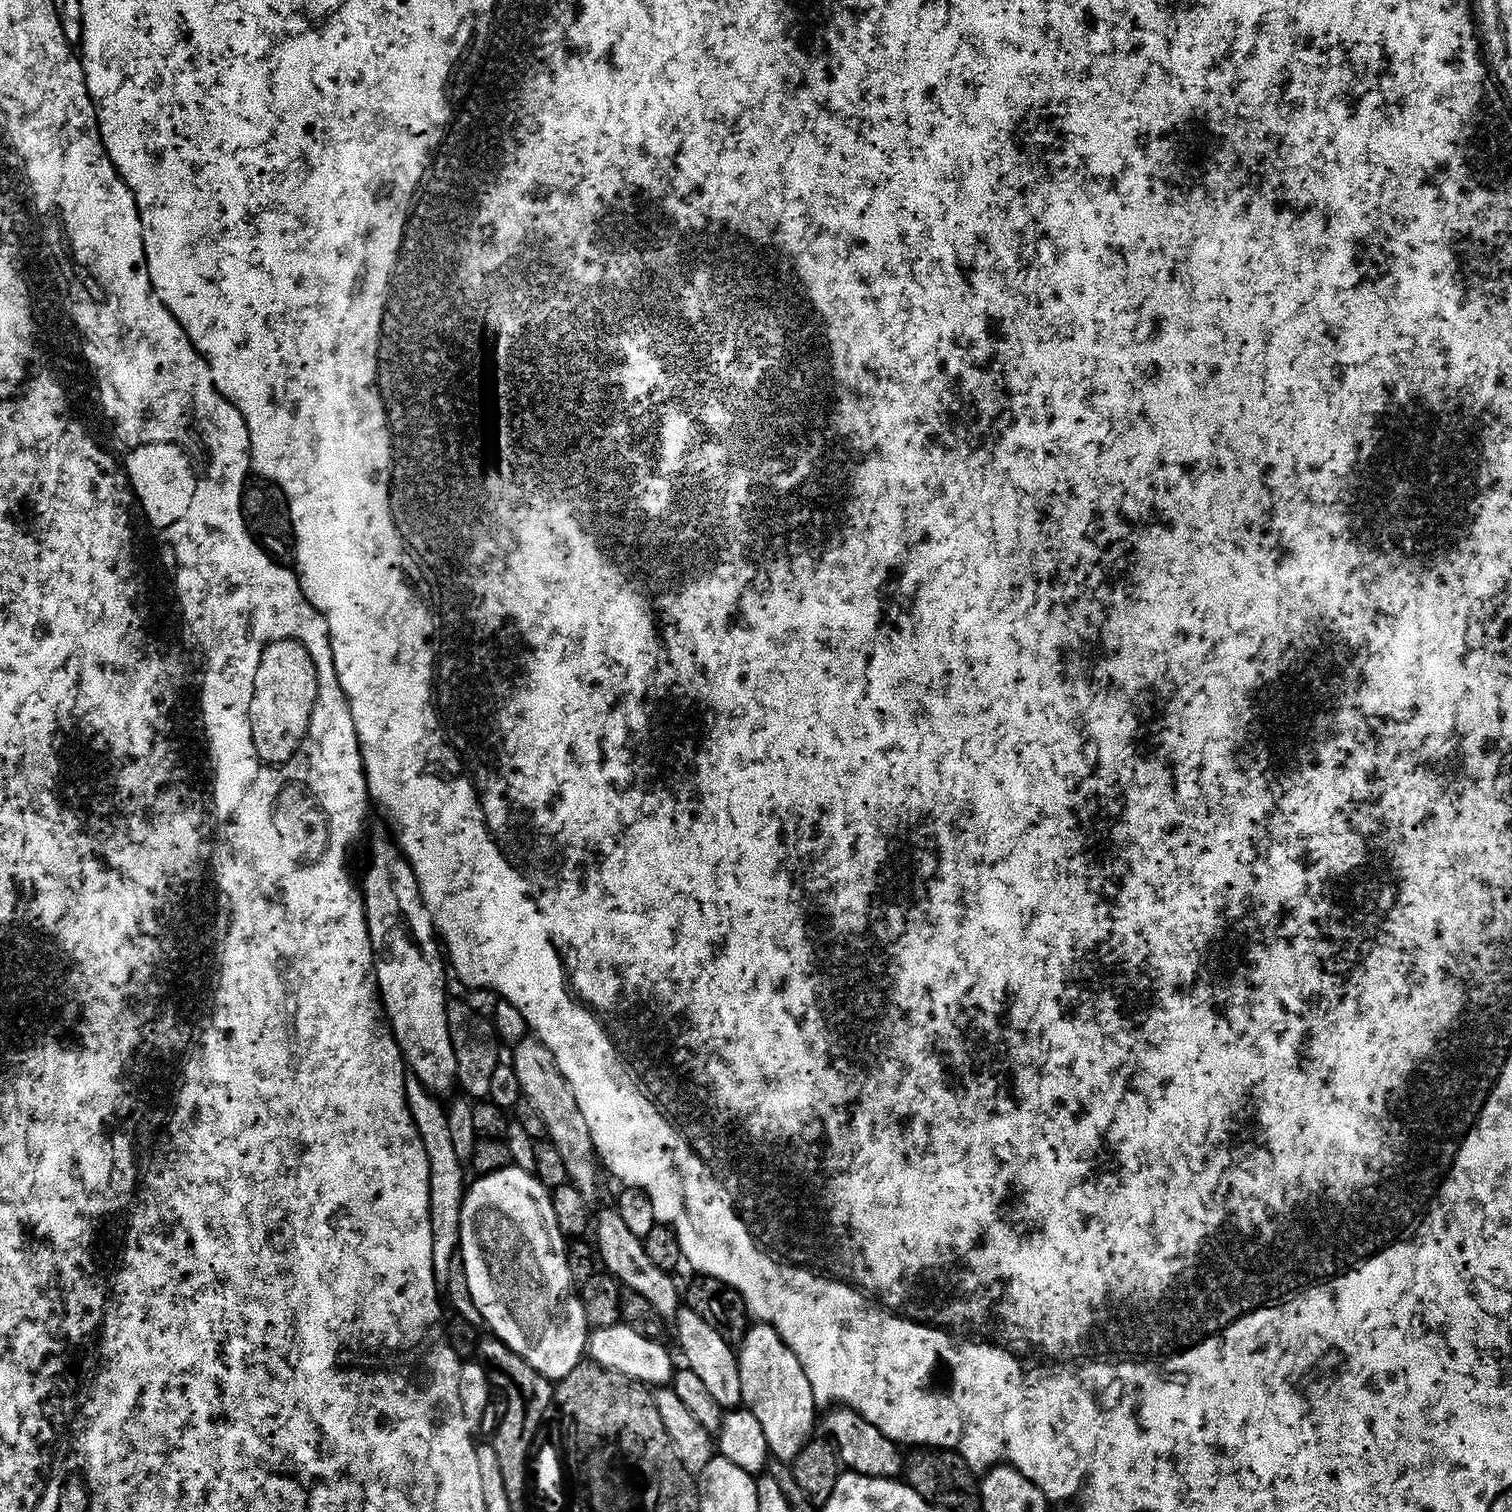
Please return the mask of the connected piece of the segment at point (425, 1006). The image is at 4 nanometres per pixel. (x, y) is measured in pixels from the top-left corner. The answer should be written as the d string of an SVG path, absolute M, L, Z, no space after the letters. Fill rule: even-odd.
M423 904L420 908L420 916L414 916L414 922L410 920L410 916L400 916L398 926L368 928L368 933L372 939L378 996L382 1001L383 1009L385 1006L388 1010L386 1019L392 1026L392 1032L396 1035L396 1041L402 1050L411 1075L421 1080L433 1094L448 1092L452 1087L455 1089L458 1084L458 1058L454 1054L454 1042L450 1038L448 1025L449 973L446 971L446 956L442 951L442 944L438 939L436 924L432 920L430 910Z

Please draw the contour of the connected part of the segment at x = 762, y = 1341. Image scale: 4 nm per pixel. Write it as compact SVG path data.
M761 1323L749 1327L744 1343L739 1345L738 1355L743 1407L758 1418L771 1455L785 1462L796 1460L809 1440L813 1439L815 1432L812 1431L818 1428L818 1405L810 1378L806 1378L806 1370L802 1370L802 1362L798 1362L773 1328Z

